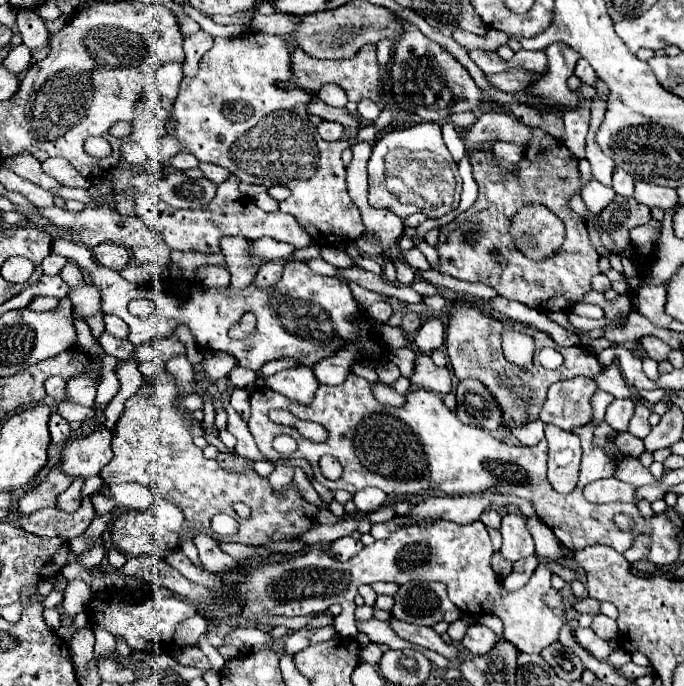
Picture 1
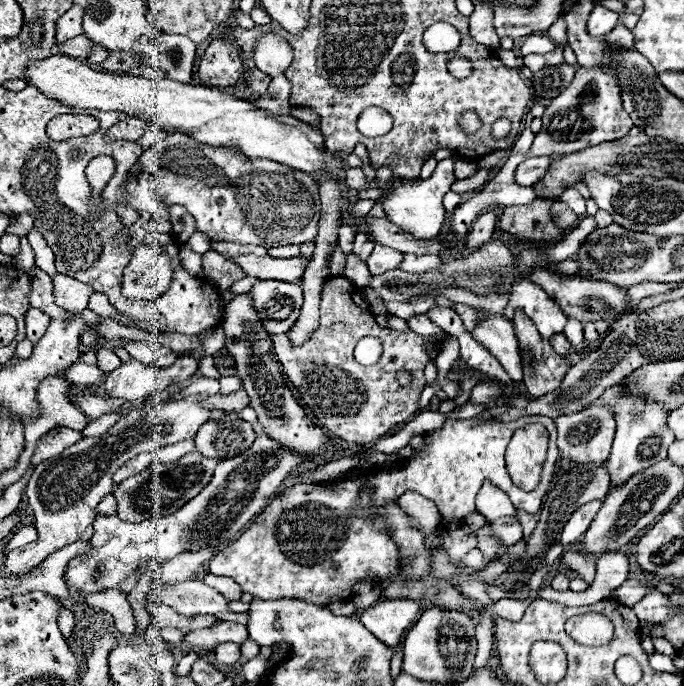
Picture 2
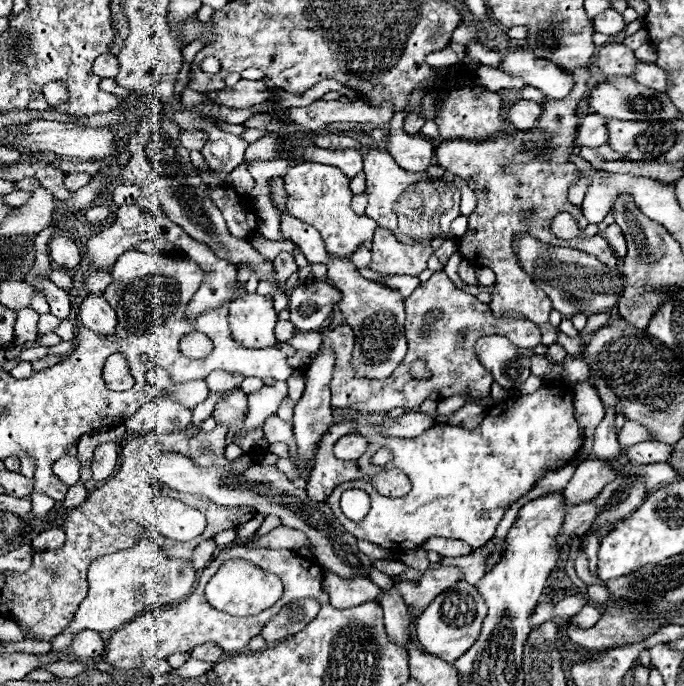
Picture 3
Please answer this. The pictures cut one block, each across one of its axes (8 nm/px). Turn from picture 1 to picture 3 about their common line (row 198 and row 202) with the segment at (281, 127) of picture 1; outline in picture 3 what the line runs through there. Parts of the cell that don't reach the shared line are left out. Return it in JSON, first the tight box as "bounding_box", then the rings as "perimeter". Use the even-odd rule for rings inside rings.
{"bounding_box":[284,162,378,258],"perimeter":[[[314,162],[296,164],[288,168],[284,176],[284,188],[288,192],[288,214],[306,224],[312,224],[322,234],[326,250],[338,258],[346,258],[356,252],[356,248],[360,248],[364,240],[370,240],[378,228],[378,224],[368,216],[354,214],[350,208],[350,180],[334,166]]]}

